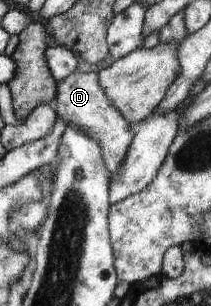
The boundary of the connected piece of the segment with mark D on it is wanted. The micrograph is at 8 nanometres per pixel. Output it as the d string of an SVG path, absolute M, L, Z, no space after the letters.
M74 71L66 79L56 81L56 97L54 97L52 105L56 117L60 117L64 121L64 127L74 125L76 129L84 131L88 137L98 141L100 151L102 151L102 159L104 159L110 173L114 173L122 167L134 133L132 133L130 123L122 117L122 113L106 97L104 89L100 87L96 72L78 73Z

